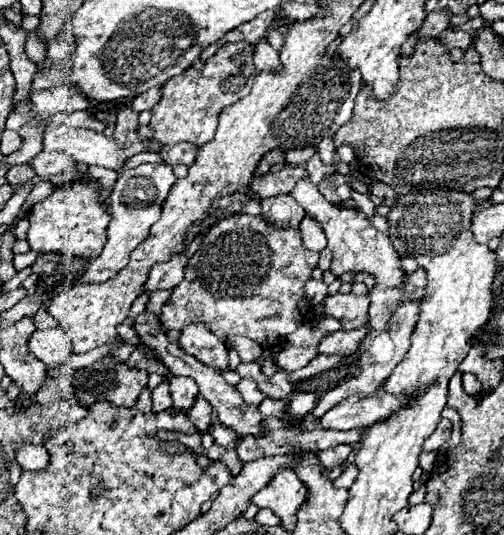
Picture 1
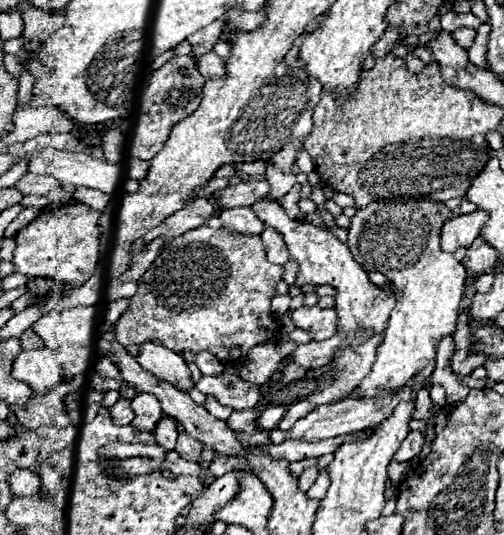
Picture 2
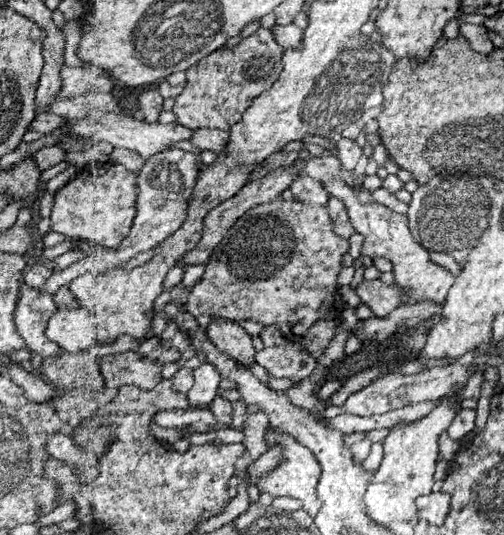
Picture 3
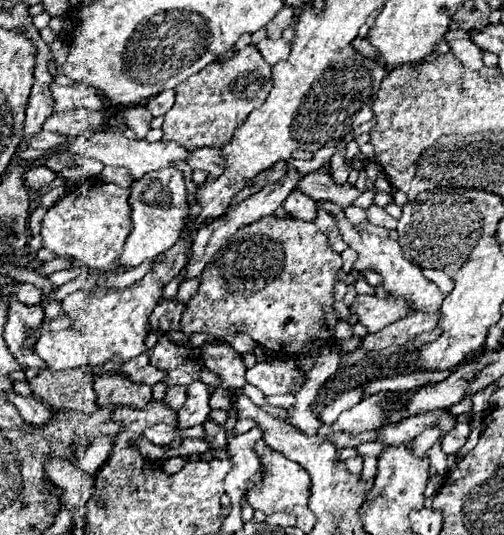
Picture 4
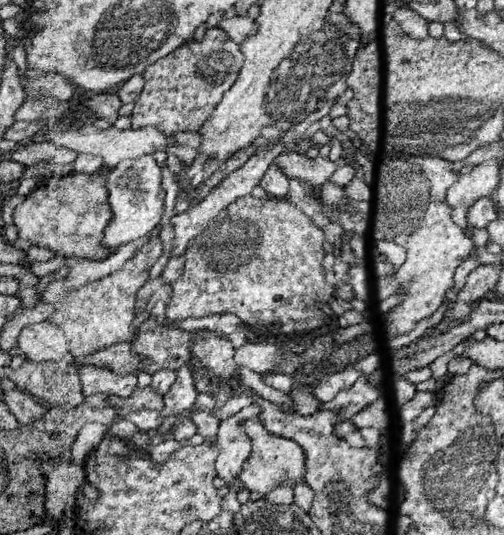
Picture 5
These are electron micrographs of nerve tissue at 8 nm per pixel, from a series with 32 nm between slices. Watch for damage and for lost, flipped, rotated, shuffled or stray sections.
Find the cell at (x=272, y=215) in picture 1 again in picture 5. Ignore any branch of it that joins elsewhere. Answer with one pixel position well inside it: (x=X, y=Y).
(x=274, y=182)

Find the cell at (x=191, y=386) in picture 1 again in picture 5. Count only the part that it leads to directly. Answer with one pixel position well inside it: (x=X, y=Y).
(x=183, y=396)

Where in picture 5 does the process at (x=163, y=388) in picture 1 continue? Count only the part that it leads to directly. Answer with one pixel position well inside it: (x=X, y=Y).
(x=163, y=380)

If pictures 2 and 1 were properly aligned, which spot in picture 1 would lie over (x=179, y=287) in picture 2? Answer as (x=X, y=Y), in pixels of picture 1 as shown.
(x=225, y=275)

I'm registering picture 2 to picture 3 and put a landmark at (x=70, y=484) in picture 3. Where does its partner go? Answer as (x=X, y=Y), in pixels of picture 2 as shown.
(x=41, y=525)

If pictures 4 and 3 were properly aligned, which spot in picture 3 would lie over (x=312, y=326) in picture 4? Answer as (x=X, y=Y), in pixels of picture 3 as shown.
(x=321, y=311)

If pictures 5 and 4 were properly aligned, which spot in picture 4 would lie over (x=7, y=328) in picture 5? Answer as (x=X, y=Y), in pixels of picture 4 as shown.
(x=26, y=336)

